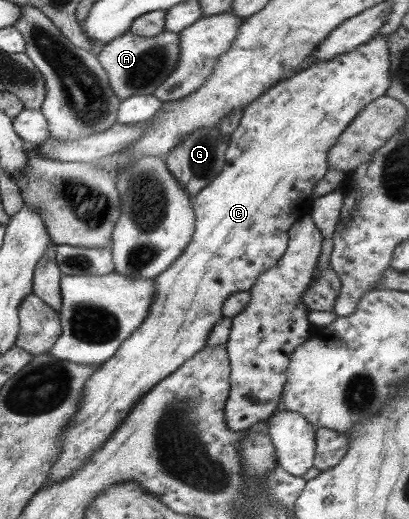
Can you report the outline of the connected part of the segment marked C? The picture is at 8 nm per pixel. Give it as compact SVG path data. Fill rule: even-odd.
M375 35L349 53L293 73L264 90L244 107L237 127L228 136L221 172L191 198L194 231L189 244L169 269L153 278L154 299L145 320L121 342L111 358L85 379L75 412L60 430L60 453L49 468L43 487L73 475L73 471L77 471L77 467L81 467L98 446L107 442L139 398L204 347L211 327L222 317L220 308L227 296L248 291L262 272L275 267L286 251L289 227L309 213L313 186L328 169L329 149L363 107L383 96L389 88L387 37Z

